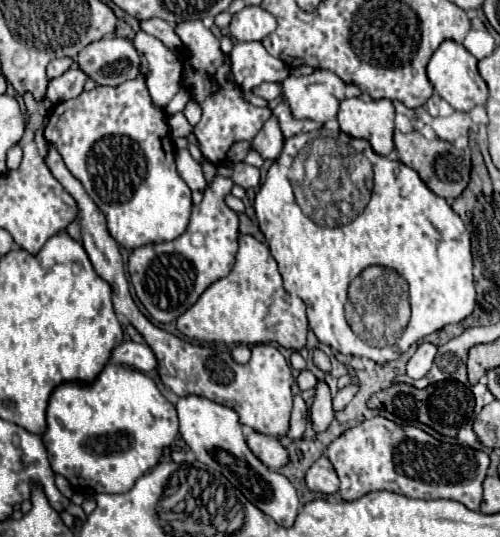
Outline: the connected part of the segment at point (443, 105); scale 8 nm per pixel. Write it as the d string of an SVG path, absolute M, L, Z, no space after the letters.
M436 89L433 90L433 94L428 101L430 101L434 95L436 95L440 101L438 101L438 109L436 109L438 113L436 113L436 115L432 115L432 117L450 117L450 115L454 115L454 113L456 113L456 109L454 109L446 99L442 99L442 97L436 93Z

